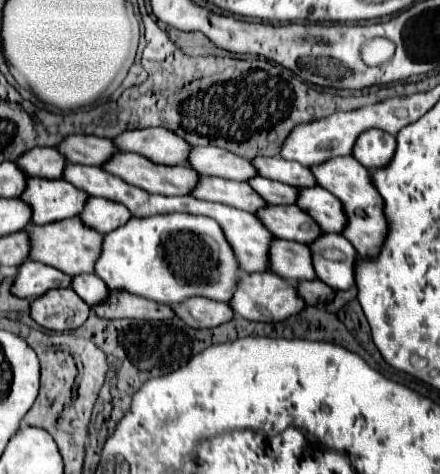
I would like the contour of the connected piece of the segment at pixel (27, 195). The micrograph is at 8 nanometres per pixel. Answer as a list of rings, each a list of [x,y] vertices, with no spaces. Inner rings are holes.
[[[31,177],[21,199],[33,205],[33,223],[47,225],[81,215],[89,195],[65,179]]]

